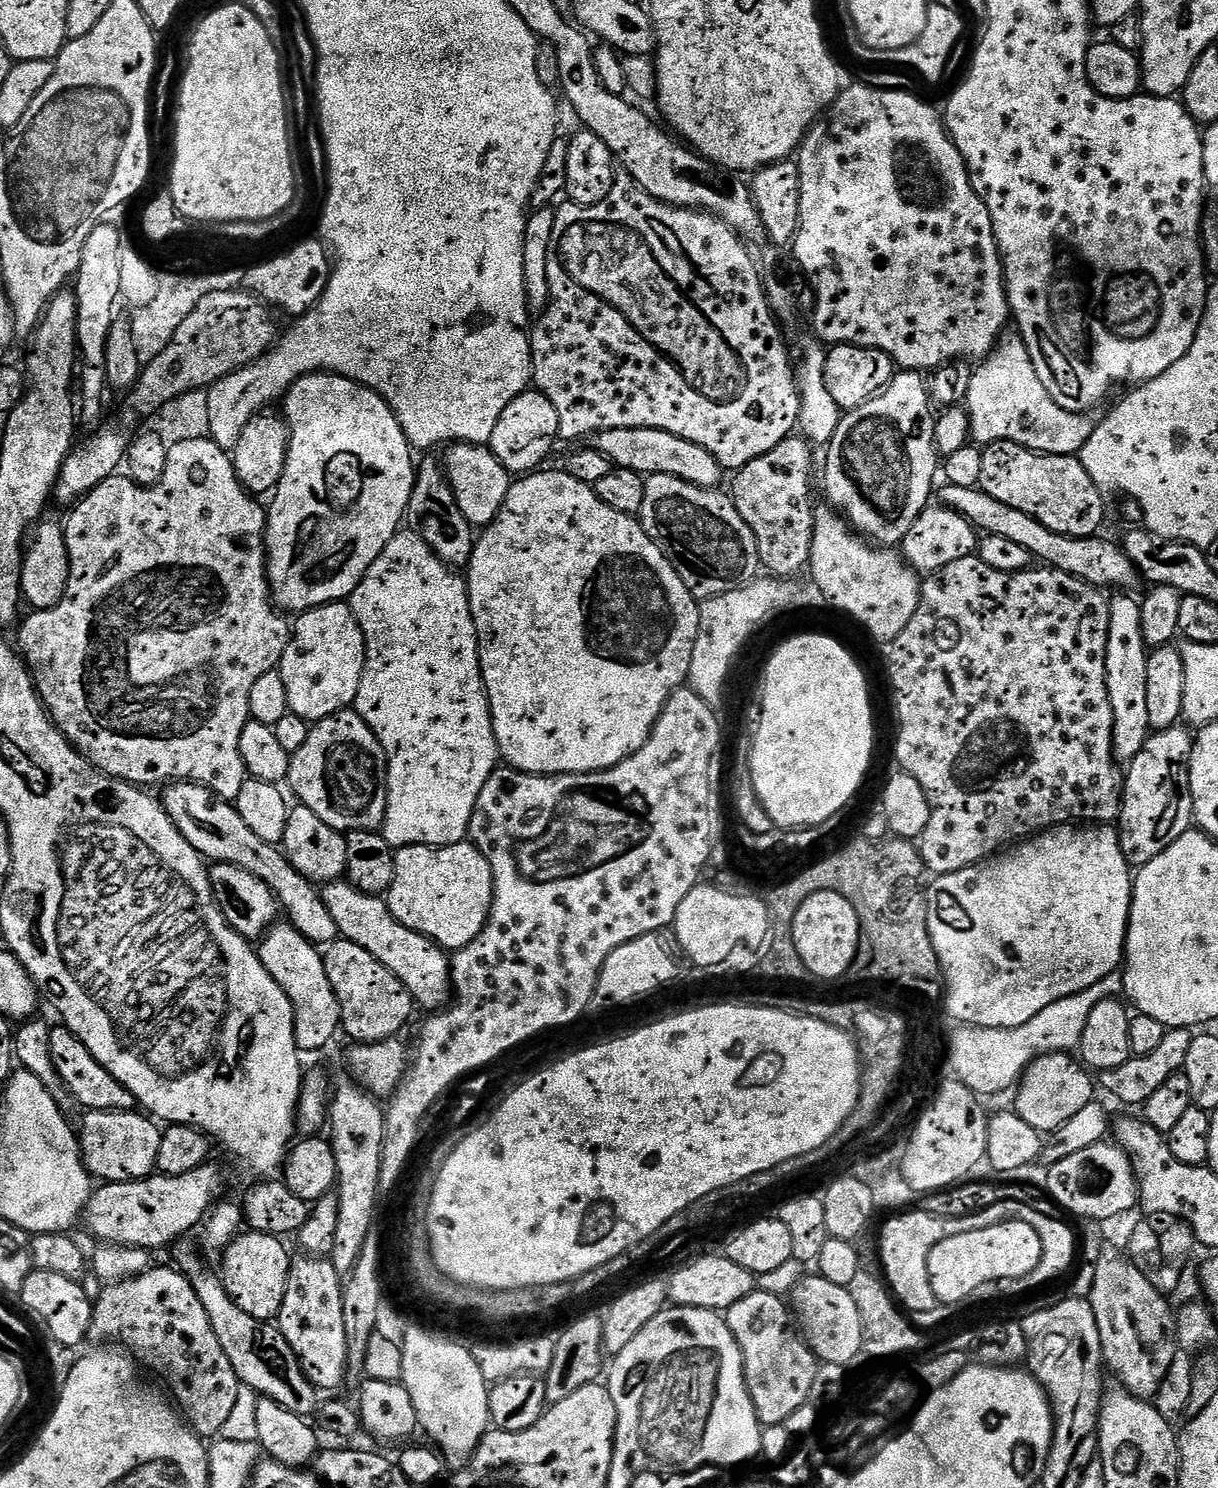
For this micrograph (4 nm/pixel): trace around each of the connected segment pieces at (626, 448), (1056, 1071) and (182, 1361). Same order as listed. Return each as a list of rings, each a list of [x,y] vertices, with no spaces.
[[[627,428],[626,430],[608,430],[593,435],[591,447],[596,448],[611,463],[622,469],[634,470],[636,473],[649,476],[658,473],[670,474],[682,478],[700,488],[713,488],[719,485],[724,470],[719,462],[704,447],[686,442],[668,431],[653,428]]]
[[[1051,1052],[1039,1056],[1024,1070],[1014,1092],[1016,1095],[1014,1111],[1027,1124],[1034,1126],[1036,1132],[1047,1134],[1058,1130],[1062,1122],[1070,1122],[1070,1118],[1074,1118],[1078,1110],[1083,1110],[1088,1104],[1093,1103],[1095,1096],[1092,1095],[1095,1092],[1098,1092],[1098,1088],[1094,1083],[1093,1073],[1075,1055],[1067,1052]]]
[[[153,1266],[141,1276],[120,1280],[101,1289],[100,1297],[95,1297],[92,1306],[89,1337],[93,1341],[96,1339],[96,1342],[119,1342],[131,1353],[137,1365],[145,1369],[148,1367],[154,1375],[168,1380],[167,1391],[176,1395],[175,1403],[182,1409],[185,1421],[197,1436],[209,1438],[220,1434],[215,1432],[222,1431],[236,1412],[242,1385],[230,1366],[230,1358],[226,1358],[226,1350],[222,1350],[218,1337],[214,1335],[214,1326],[210,1326],[206,1306],[202,1306],[198,1294],[194,1294],[194,1286],[190,1286],[188,1278],[175,1267]]]

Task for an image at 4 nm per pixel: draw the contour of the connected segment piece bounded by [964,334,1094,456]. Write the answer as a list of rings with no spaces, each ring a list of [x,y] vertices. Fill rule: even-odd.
[[[1018,334],[1008,335],[1001,335],[992,345],[991,352],[975,365],[970,378],[970,390],[966,394],[964,404],[970,418],[971,439],[980,446],[1005,440],[1029,448],[1032,452],[1041,452],[1043,456],[1076,456],[1090,438],[1094,427],[1094,420],[1091,420],[1093,417],[1058,406],[1054,398],[1050,398],[1050,390],[1046,390],[1046,386],[1042,386],[1038,379],[1038,370],[1034,370],[1034,362],[1030,362],[1024,339]]]

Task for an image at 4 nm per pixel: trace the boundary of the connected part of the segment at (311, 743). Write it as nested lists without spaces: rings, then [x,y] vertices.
[[[355,710],[336,712],[324,720],[315,721],[308,729],[302,750],[291,753],[292,761],[287,783],[292,784],[303,807],[314,810],[326,826],[345,834],[350,832],[375,832],[383,829],[384,815],[388,805],[388,759],[382,750],[382,742],[366,726]]]

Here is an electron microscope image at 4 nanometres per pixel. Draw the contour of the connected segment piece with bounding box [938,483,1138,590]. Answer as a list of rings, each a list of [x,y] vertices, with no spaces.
[[[945,483],[944,489],[939,489],[938,500],[944,507],[954,510],[970,521],[972,527],[981,533],[1010,538],[1010,542],[1018,542],[1018,546],[1026,546],[1037,561],[1062,570],[1066,574],[1076,576],[1087,584],[1093,584],[1098,589],[1128,590],[1135,580],[1138,580],[1136,567],[1124,552],[1123,547],[1111,544],[1108,540],[1100,540],[1095,536],[1063,536],[1030,518],[1030,514],[1022,514],[1022,510],[1014,510],[1006,506],[1006,502],[998,502],[998,498],[990,498],[990,494],[981,492],[979,487],[967,488]]]

